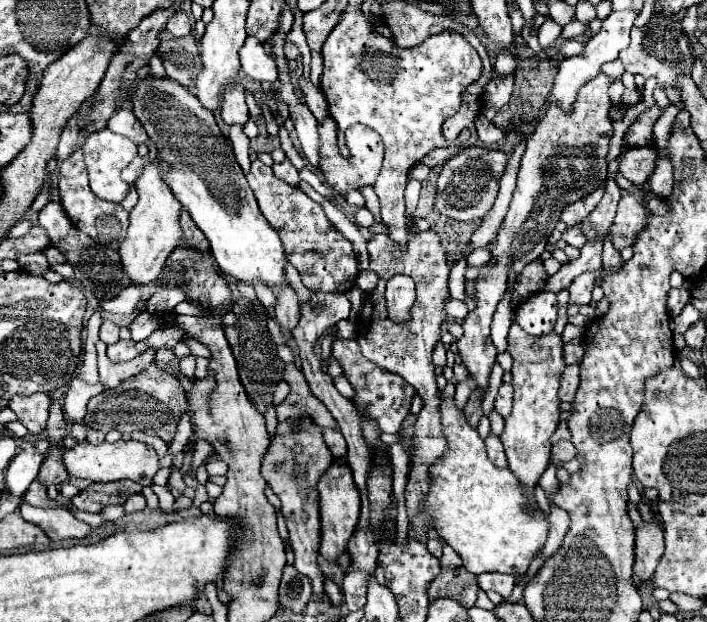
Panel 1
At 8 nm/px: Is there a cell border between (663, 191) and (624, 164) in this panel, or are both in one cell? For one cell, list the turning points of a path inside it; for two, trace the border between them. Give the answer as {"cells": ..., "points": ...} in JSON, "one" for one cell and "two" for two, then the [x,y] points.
{"cells":"two","points":[[646,184],[647,179],[649,179],[649,177],[653,174],[656,165],[656,160],[658,159],[659,155]]}

